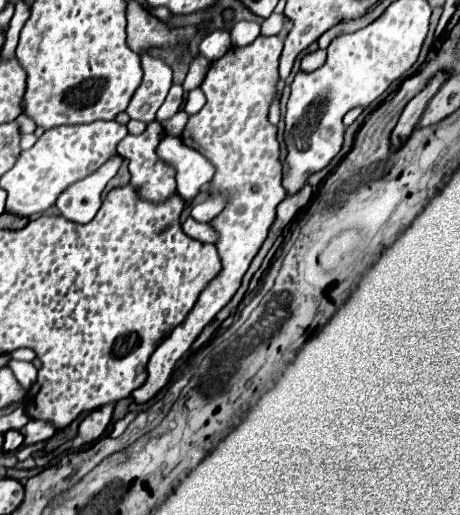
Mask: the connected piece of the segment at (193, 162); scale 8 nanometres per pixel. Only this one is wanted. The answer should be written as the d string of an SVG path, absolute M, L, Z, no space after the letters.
M166 136L158 146L158 156L170 166L176 168L178 194L184 200L190 200L198 194L198 190L208 184L216 172L212 164L196 150L182 144L180 138Z

